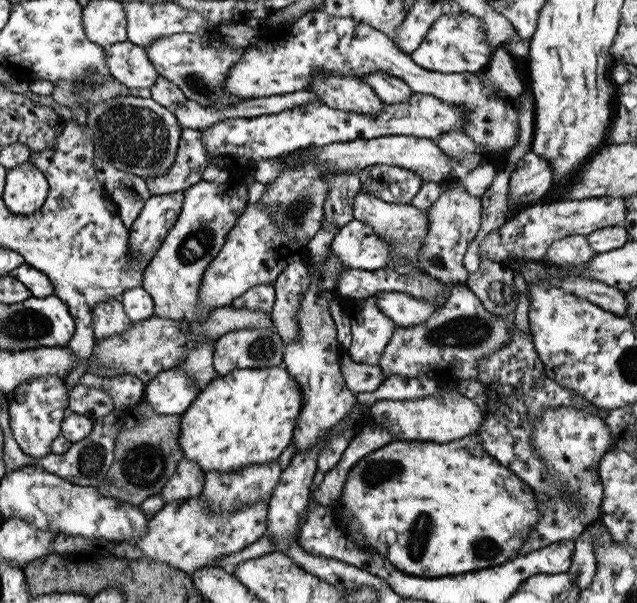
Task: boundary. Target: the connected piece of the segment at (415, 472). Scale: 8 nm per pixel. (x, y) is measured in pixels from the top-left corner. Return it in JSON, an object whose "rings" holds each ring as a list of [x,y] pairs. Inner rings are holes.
{"rings":[[[478,432],[444,444],[430,441],[391,442],[389,445],[380,447],[378,451],[368,453],[366,457],[362,457],[358,463],[350,468],[348,476],[350,477],[344,483],[342,495],[332,505],[332,510],[335,511],[335,517],[339,519],[339,523],[345,523],[347,516],[349,516],[351,523],[348,522],[345,526],[348,528],[359,527],[363,535],[365,535],[365,541],[367,541],[372,552],[386,556],[386,560],[398,571],[403,571],[407,575],[414,575],[416,577],[454,576],[459,573],[473,572],[479,569],[503,565],[518,556],[518,549],[522,549],[522,545],[524,545],[532,526],[541,516],[537,508],[537,499],[541,495],[532,490],[526,482],[522,482],[522,479],[518,478],[516,473],[504,467],[496,458],[488,454],[482,447],[482,441],[480,441]]]}

